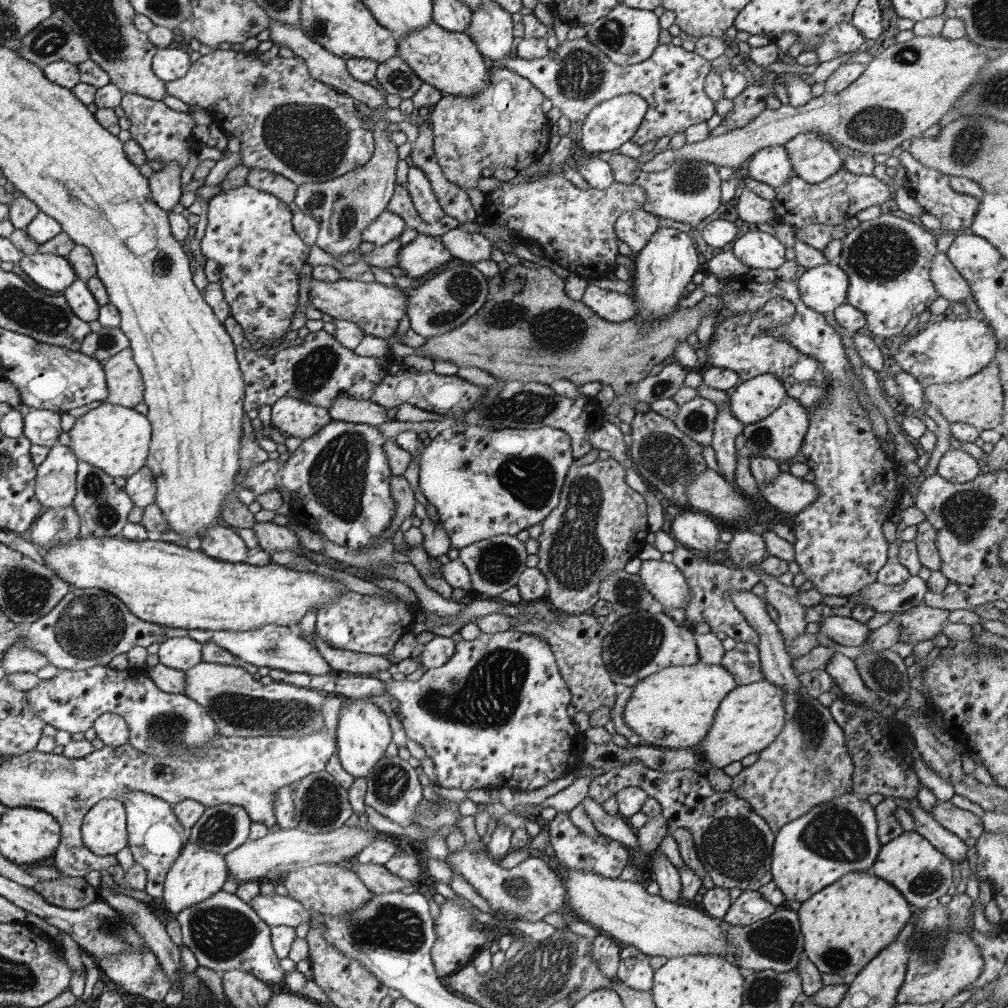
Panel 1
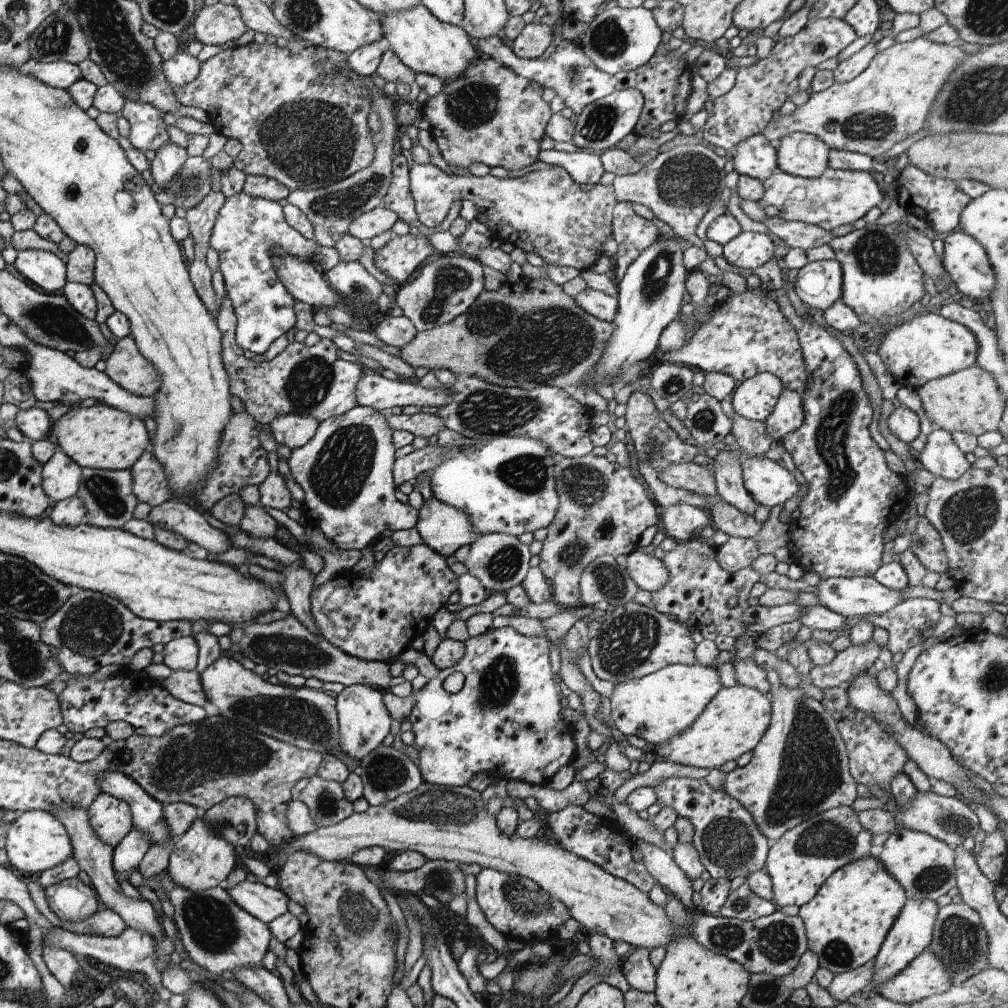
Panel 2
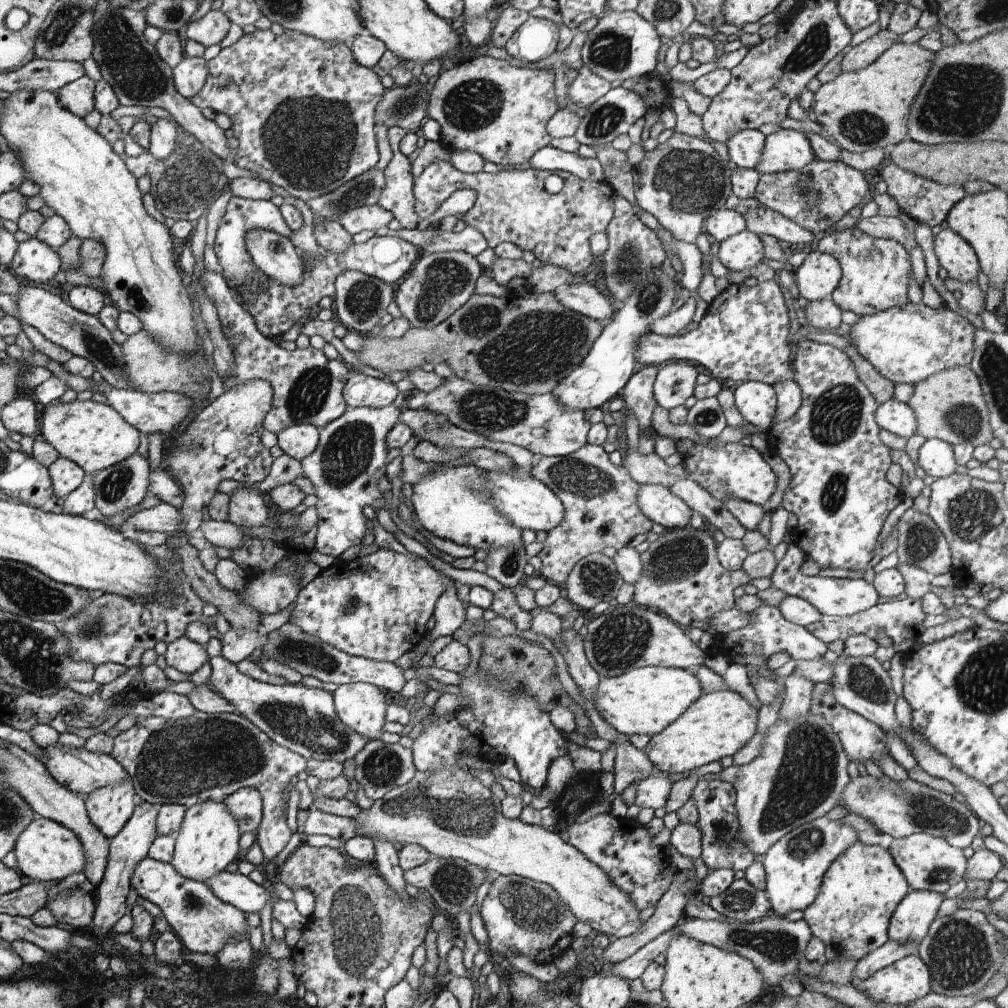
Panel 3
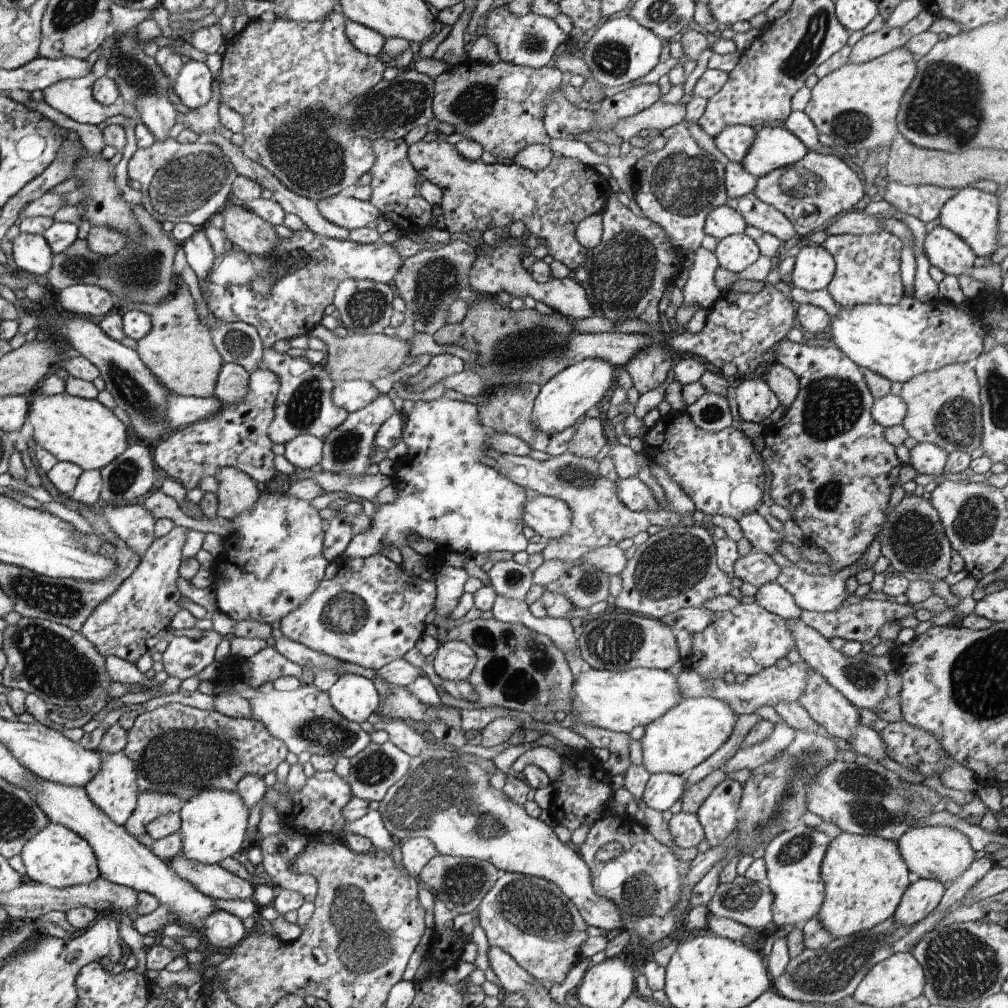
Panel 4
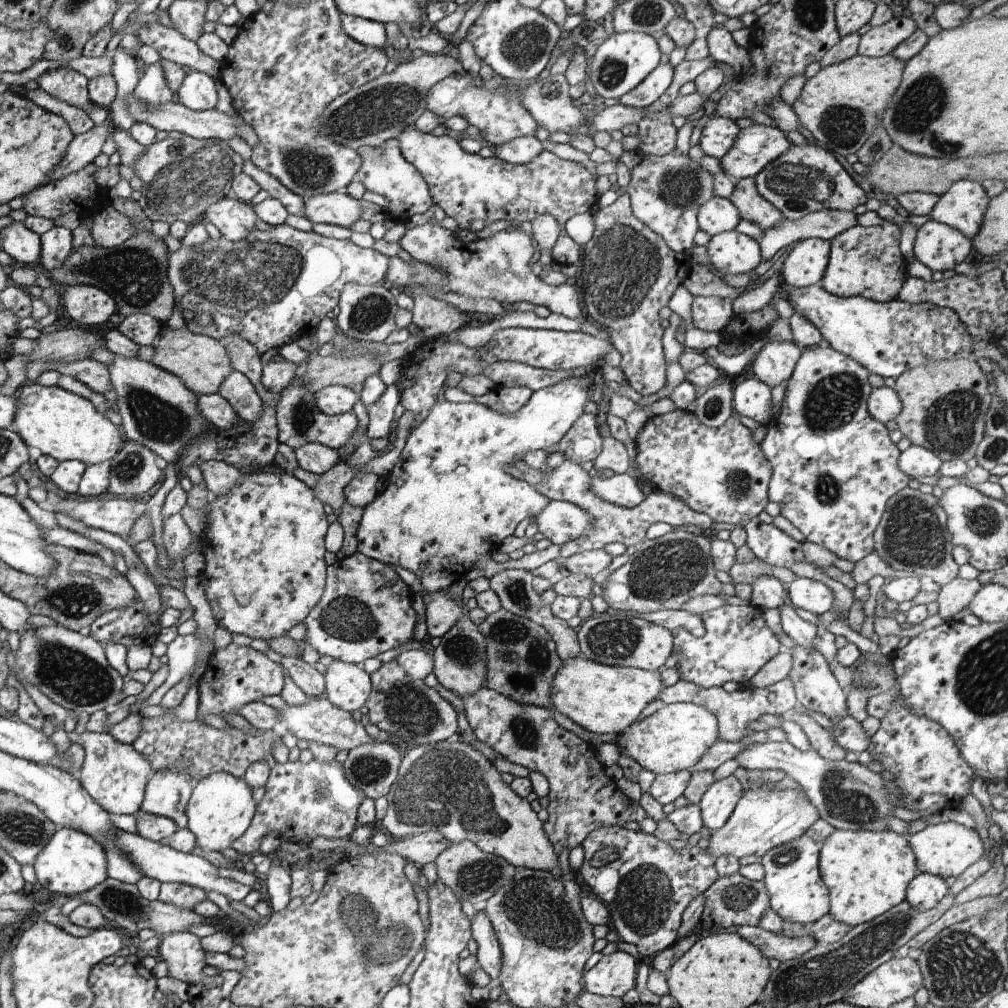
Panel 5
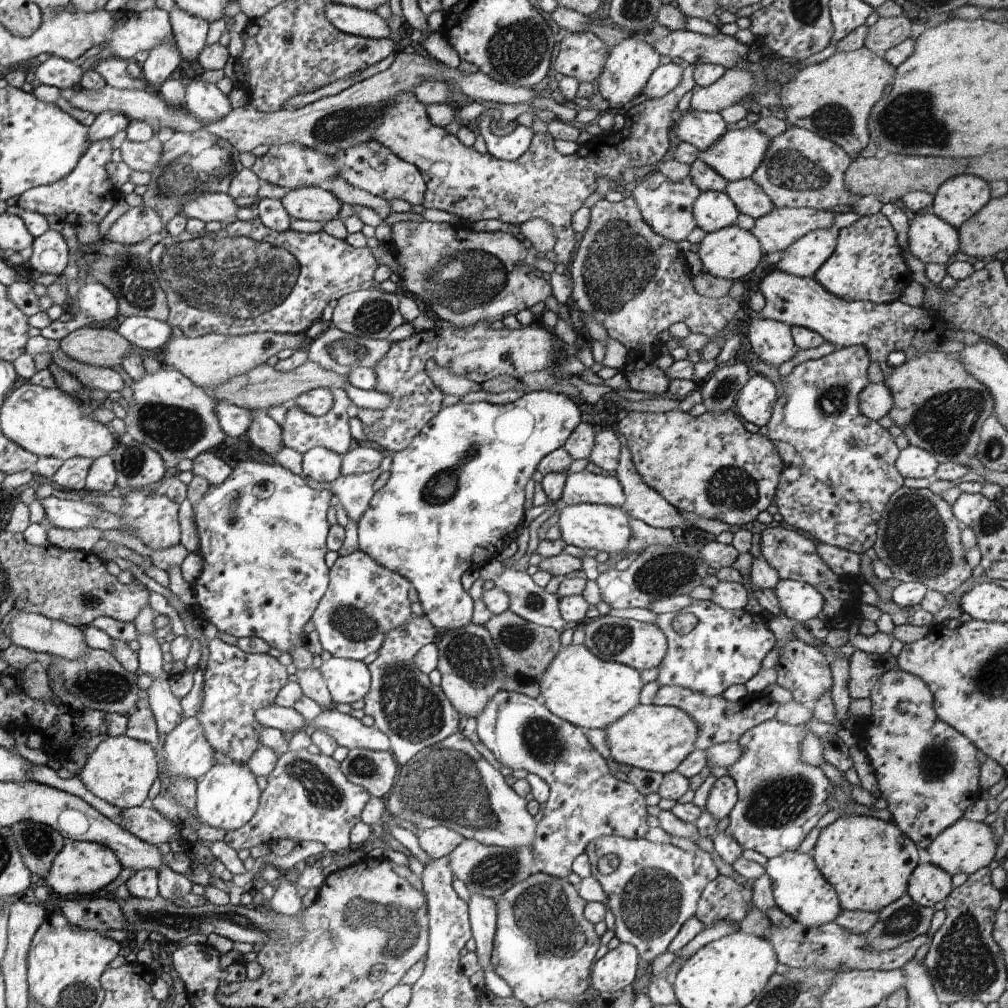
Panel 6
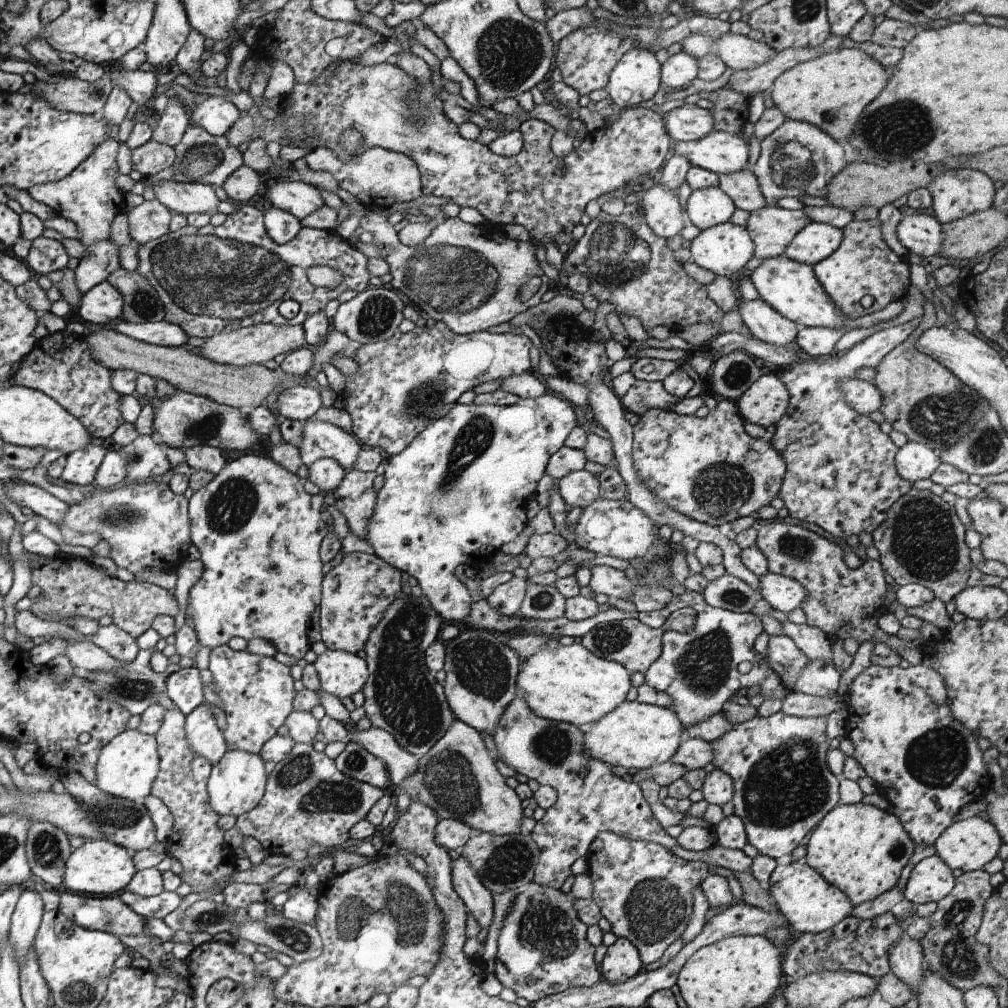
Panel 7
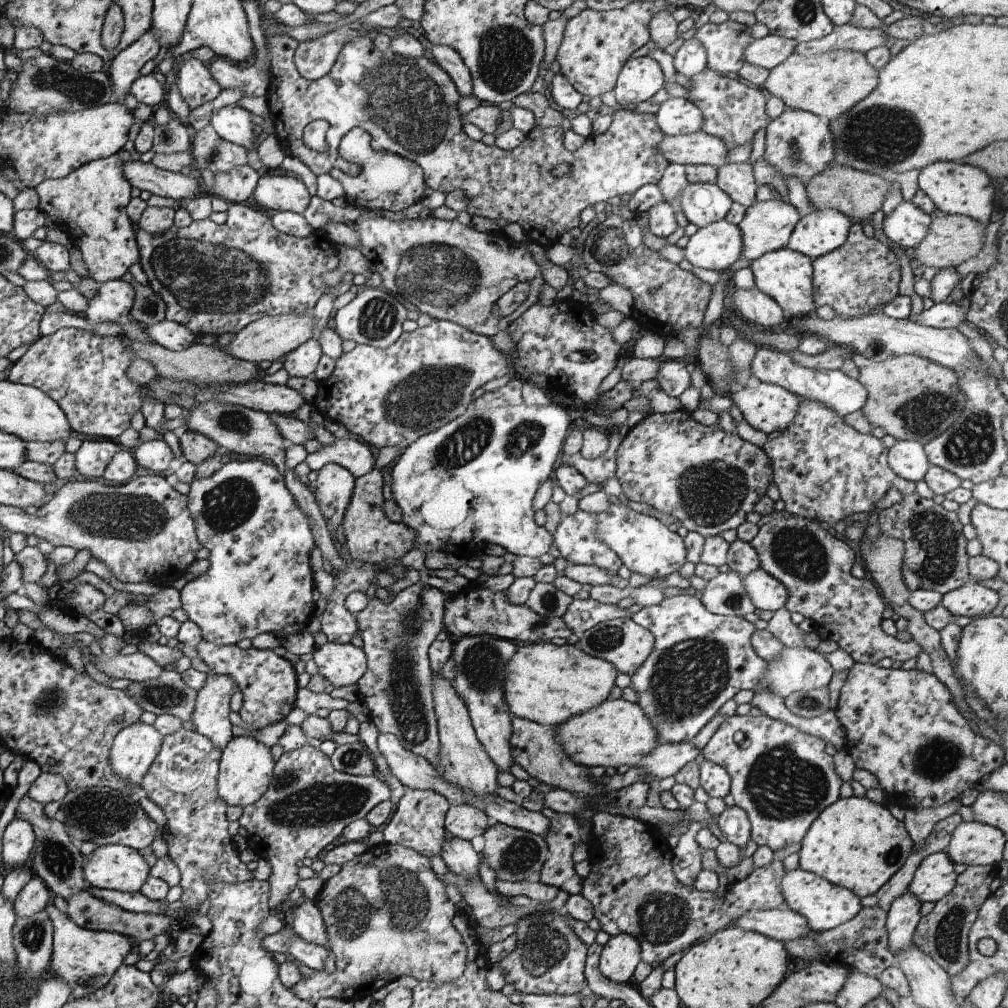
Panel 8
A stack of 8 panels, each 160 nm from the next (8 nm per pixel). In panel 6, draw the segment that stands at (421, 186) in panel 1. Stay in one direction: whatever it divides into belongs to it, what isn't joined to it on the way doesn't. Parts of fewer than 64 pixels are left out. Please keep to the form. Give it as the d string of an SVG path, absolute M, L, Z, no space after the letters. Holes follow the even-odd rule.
M694 64L683 66L682 80L666 97L662 99L649 99L639 106L631 104L626 115L625 127L612 127L598 136L593 136L589 143L585 143L580 150L570 156L558 153L554 147L554 139L549 134L534 135L532 146L522 154L522 157L514 161L504 161L489 153L480 154L474 147L468 148L460 142L457 136L449 134L442 127L434 126L428 120L426 108L422 102L418 102L416 96L411 92L402 92L394 100L388 100L386 114L378 120L378 126L374 130L373 140L390 148L401 160L414 164L415 168L422 174L426 182L425 209L437 209L458 216L468 223L482 220L501 220L512 225L522 225L532 218L544 218L548 224L552 224L554 236L557 239L557 249L551 257L563 264L570 264L572 252L576 248L575 232L572 228L573 216L579 210L584 201L598 188L598 178L608 177L610 181L621 182L621 172L625 168L640 168L654 166L660 162L670 147L668 137L669 128L674 124L674 116L677 112L678 103L683 96L695 87Z

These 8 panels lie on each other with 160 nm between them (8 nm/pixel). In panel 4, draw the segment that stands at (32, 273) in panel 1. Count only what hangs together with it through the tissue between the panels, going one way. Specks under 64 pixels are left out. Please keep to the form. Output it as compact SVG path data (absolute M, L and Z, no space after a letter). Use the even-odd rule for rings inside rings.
M21 233L14 244L14 262L22 275L46 276L54 262L53 252L42 235Z

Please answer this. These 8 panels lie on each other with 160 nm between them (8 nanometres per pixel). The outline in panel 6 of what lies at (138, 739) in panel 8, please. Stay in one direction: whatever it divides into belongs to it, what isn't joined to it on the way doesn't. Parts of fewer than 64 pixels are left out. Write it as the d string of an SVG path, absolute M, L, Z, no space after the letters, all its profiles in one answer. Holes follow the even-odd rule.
M121 735L102 740L102 743L96 746L96 750L87 757L86 764L78 777L86 789L96 797L122 809L130 809L140 807L150 795L154 794L157 789L154 782L157 778L162 778L162 769L156 760L155 746Z

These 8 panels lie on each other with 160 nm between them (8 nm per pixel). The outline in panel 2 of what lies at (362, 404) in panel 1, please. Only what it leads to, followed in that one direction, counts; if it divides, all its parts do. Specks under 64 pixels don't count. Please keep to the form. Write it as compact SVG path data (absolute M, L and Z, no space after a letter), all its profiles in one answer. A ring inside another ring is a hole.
M420 410L418 414L406 415L405 413L398 414L398 416L393 416L389 413L386 422L388 426L393 429L393 431L400 430L405 432L410 432L414 437L424 437L429 438L431 436L436 436L440 430L444 430L444 420L438 418L434 411L430 414L429 411Z

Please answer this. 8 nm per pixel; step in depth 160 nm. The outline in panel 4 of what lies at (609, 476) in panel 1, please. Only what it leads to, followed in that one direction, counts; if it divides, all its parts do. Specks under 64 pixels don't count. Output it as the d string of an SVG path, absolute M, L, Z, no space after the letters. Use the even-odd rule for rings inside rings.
M486 450L486 456L492 458L492 468L510 478L514 483L537 491L539 494L562 500L570 512L572 512L572 526L570 530L558 538L548 540L542 554L544 560L562 560L562 562L576 562L584 554L602 547L617 546L627 538L634 538L639 532L648 530L651 525L678 525L681 524L681 517L698 516L704 522L711 522L711 515L699 515L696 511L696 504L692 498L678 486L668 470L658 464L649 464L650 472L663 489L669 501L669 507L658 508L652 512L636 512L629 510L626 504L622 503L620 496L616 494L616 480L603 477L599 472L598 458L596 456L579 456L572 452L564 453L548 460L533 460L530 457L517 456Z

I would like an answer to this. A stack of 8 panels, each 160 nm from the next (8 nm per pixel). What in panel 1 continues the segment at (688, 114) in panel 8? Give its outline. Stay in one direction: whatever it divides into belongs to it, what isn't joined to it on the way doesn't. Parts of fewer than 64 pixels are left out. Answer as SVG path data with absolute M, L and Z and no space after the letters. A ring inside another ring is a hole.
M785 146L757 150L747 160L745 166L748 167L750 177L769 184L773 189L794 175L793 166Z

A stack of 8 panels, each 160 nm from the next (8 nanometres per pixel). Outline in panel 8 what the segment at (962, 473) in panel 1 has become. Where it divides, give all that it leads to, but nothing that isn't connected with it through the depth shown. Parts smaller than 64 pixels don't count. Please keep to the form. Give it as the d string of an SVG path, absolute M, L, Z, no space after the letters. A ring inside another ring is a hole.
M913 440L896 441L889 448L887 459L896 476L912 483L922 480L930 466L923 444Z

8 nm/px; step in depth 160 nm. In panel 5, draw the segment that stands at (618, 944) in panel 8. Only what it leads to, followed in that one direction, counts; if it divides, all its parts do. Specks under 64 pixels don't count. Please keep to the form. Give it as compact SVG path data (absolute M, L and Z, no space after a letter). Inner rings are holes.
M616 951L583 975L583 991L604 998L622 998L635 987L639 964L626 952Z

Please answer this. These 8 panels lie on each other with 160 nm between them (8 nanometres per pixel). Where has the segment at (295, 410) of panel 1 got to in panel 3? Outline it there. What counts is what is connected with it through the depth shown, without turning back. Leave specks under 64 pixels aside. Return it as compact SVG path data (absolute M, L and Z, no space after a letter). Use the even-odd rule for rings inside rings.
M294 424L277 435L277 446L298 461L306 459L318 447L320 430L315 427L312 424Z

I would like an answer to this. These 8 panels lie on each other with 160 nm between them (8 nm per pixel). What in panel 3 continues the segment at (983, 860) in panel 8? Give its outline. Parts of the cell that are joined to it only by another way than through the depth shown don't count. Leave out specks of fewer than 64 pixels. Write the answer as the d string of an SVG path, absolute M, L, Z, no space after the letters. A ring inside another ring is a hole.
M917 833L905 838L894 839L888 846L888 852L906 878L906 882L911 891L938 892L944 898L944 894L967 873L967 859L960 848L948 843L945 838Z

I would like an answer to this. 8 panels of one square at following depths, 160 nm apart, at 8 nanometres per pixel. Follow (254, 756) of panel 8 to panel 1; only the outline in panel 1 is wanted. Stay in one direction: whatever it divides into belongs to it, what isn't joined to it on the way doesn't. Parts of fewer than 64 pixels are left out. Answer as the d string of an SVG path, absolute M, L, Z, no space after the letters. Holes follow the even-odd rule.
M188 842L182 847L181 854L168 871L168 878L165 879L165 888L162 898L170 912L178 914L186 907L201 903L204 899L210 898L216 892L222 891L222 886L228 878L229 868L225 856L204 850L194 842Z

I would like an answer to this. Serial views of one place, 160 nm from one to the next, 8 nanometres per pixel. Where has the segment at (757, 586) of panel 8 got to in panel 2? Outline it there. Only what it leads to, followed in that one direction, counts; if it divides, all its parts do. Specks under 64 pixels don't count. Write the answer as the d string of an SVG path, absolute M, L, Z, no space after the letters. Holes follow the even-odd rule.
M840 577L828 578L824 582L818 583L816 588L816 598L818 602L831 612L848 617L862 617L868 614L882 614L904 602L904 590L892 590L886 588L876 580L876 578L866 577Z

